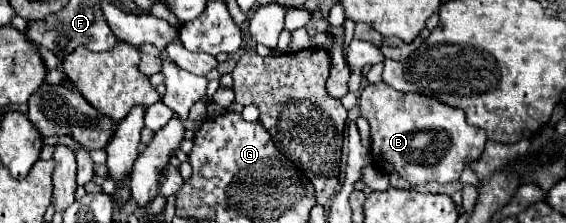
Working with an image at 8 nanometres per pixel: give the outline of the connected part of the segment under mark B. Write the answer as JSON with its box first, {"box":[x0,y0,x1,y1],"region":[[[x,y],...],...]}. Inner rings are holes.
{"box":[359,83,487,187],"region":[[[387,83],[367,85],[359,95],[361,115],[369,119],[371,125],[371,157],[373,163],[385,173],[399,173],[413,187],[419,187],[429,181],[437,183],[455,183],[459,181],[465,161],[475,161],[483,155],[483,147],[487,141],[487,133],[483,129],[471,127],[465,121],[465,111],[457,107],[449,107],[435,97],[425,97],[421,93],[401,93]]]}

